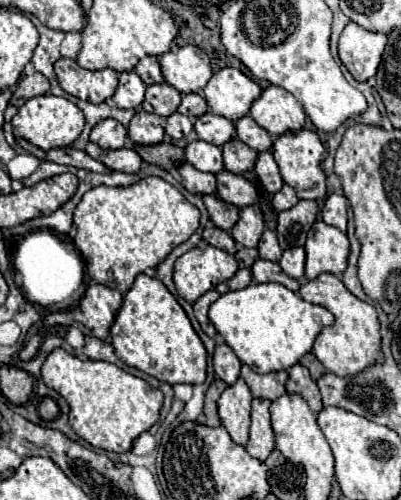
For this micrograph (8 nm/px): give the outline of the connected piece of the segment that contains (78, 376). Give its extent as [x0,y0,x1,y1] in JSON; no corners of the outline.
[42,349,162,451]

